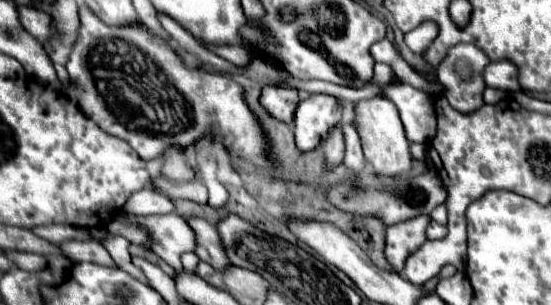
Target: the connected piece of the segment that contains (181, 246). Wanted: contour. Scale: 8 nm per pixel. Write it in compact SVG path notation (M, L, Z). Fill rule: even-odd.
M177 213L169 215L149 215L149 217L133 217L125 215L129 221L147 227L153 235L153 253L157 253L165 263L169 263L173 269L183 271L181 265L181 253L195 251L197 237L195 231L187 225L183 217Z

